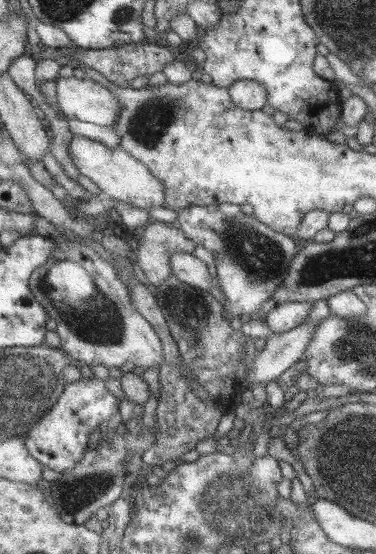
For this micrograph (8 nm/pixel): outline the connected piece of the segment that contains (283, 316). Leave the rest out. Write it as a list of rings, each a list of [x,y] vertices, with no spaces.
[[[287,302],[276,305],[266,314],[266,325],[273,335],[292,330],[307,316],[312,302]]]

